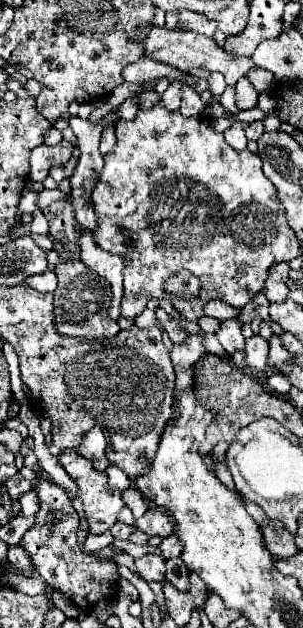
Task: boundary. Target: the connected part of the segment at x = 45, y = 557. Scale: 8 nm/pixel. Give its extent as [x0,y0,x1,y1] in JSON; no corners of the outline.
[21,480,119,608]

